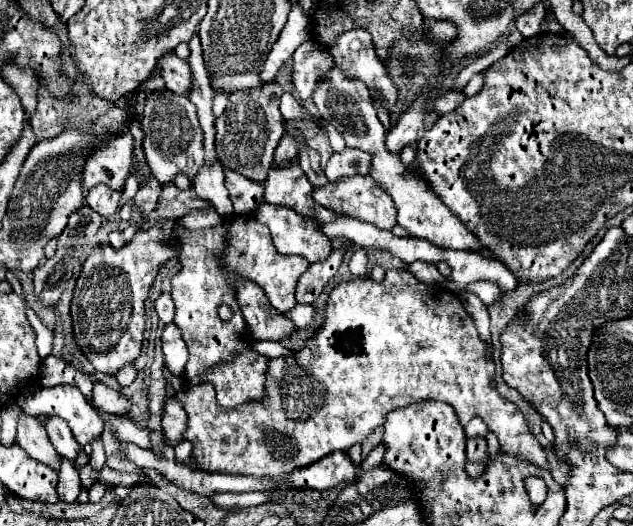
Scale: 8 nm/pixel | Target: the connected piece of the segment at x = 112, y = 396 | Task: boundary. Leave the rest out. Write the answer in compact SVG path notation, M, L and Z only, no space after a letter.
M96 382L92 390L92 404L100 412L108 414L120 414L124 410L131 408L131 402L128 397L111 388L106 388L104 384Z

